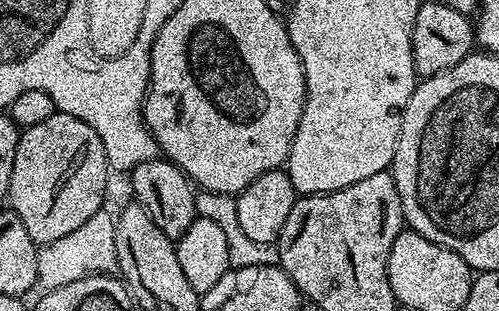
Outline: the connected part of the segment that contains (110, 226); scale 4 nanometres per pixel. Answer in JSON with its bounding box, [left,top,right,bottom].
[37,207,116,291]

